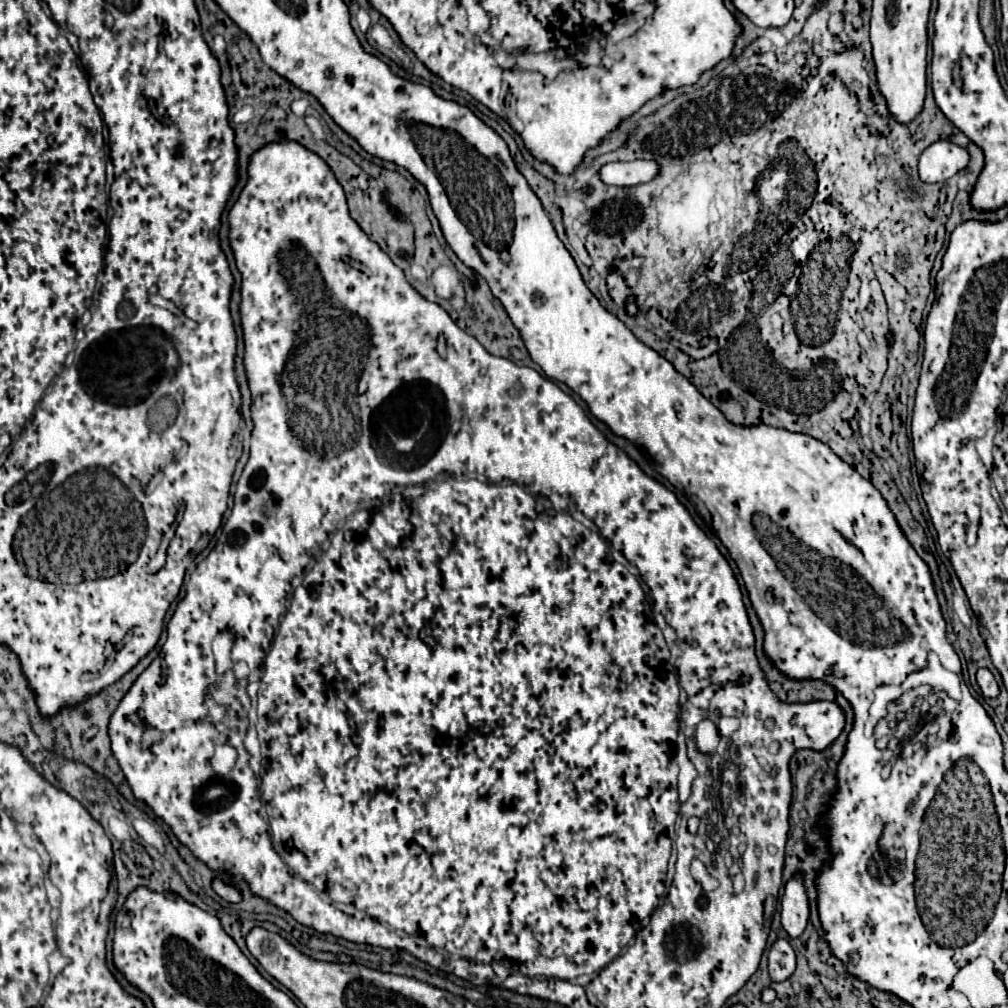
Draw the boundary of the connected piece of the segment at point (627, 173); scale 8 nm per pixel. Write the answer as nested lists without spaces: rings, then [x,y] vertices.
[[[633,160],[633,162],[615,162],[601,168],[601,180],[613,186],[637,186],[659,176],[659,162],[655,160]]]

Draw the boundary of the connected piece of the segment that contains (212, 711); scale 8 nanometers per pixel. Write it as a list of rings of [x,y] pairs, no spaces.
[[[209,695],[206,696],[205,703],[208,707],[206,720],[213,723],[220,722],[226,712],[226,707],[217,704]]]

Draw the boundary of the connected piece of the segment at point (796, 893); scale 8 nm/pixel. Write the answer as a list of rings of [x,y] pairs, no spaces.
[[[801,872],[793,874],[791,880],[785,884],[781,906],[783,906],[783,910],[781,910],[783,928],[789,932],[791,938],[801,936],[809,922],[809,898],[807,898],[807,890],[803,886]]]

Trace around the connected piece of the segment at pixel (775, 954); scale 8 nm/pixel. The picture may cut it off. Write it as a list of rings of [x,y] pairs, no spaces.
[[[777,938],[769,952],[769,974],[773,982],[787,980],[795,970],[795,952],[785,938]]]

